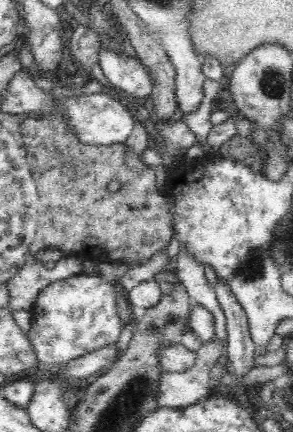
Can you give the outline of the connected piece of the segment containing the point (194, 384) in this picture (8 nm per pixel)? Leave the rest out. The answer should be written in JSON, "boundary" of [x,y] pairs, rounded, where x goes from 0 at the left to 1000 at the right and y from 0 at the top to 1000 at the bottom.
{"boundary":[[[744,785],[693,799],[672,813],[672,836],[652,854],[608,863],[553,861],[553,884],[536,905],[536,931],[553,944],[648,942],[713,919],[724,845],[765,819]]]}

